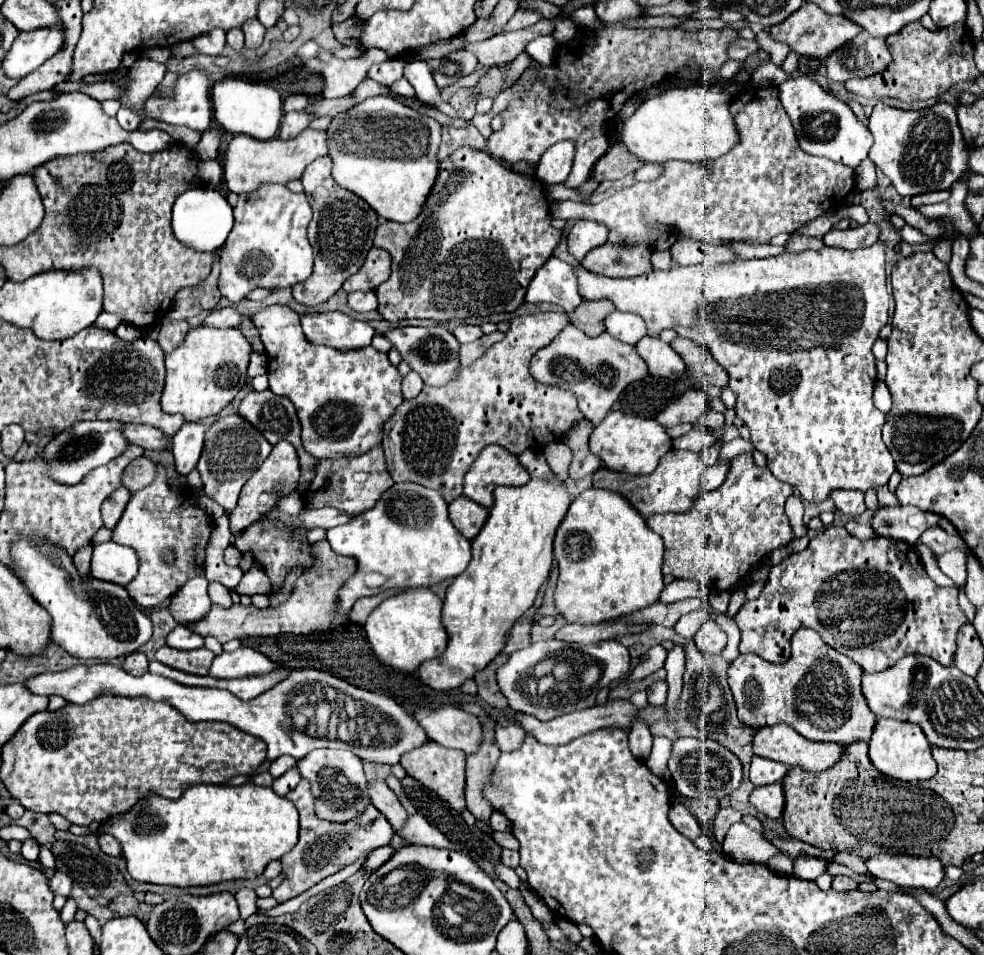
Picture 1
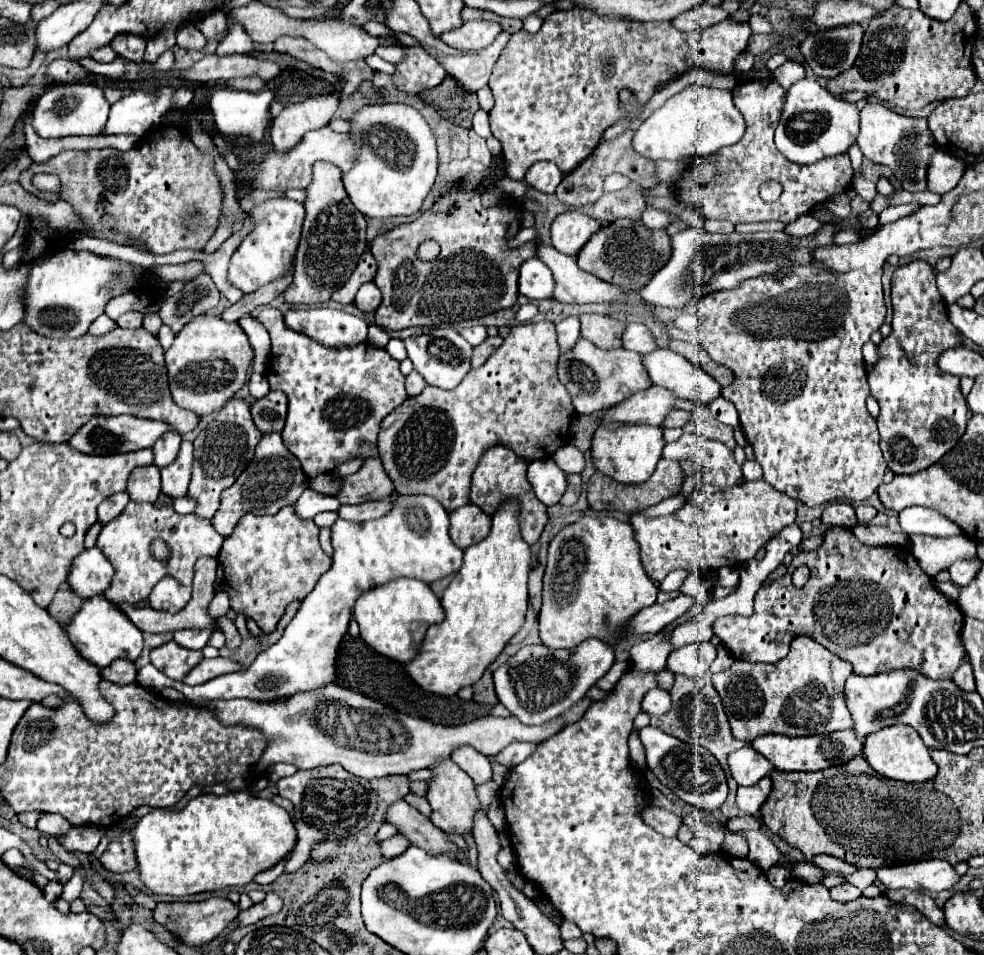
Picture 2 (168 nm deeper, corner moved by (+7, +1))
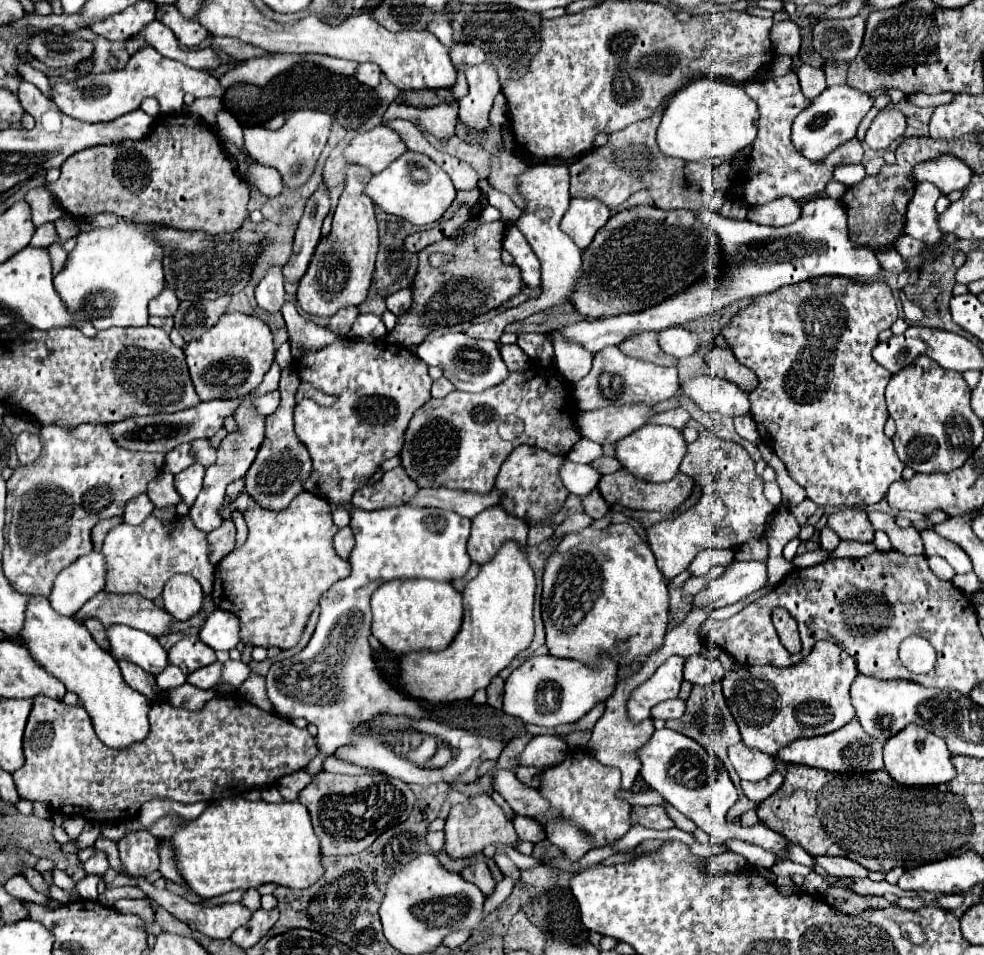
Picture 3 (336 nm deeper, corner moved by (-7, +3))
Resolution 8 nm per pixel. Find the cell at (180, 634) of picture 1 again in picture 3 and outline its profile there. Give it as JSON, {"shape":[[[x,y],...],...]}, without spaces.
{"shape":[[[214,610],[200,630],[200,640],[212,650],[232,650],[240,642],[240,628],[236,616],[224,610]]]}

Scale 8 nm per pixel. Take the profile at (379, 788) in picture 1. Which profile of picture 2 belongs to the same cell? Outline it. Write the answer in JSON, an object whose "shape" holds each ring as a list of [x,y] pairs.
{"shape":[[[396,800],[388,806],[384,814],[386,822],[396,826],[396,830],[406,836],[412,844],[418,844],[420,848],[426,848],[434,854],[448,854],[450,850],[456,850],[458,846],[448,842],[442,830],[438,830],[430,818],[422,816],[416,808],[412,808],[406,800]]]}

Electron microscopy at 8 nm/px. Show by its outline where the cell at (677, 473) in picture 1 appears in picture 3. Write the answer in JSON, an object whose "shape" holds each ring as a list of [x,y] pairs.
{"shape":[[[626,468],[614,472],[614,474],[606,474],[600,480],[598,492],[602,494],[602,498],[612,506],[612,504],[620,504],[624,508],[632,508],[632,510],[654,510],[654,512],[674,512],[690,494],[694,488],[694,480],[682,472],[678,472],[672,480],[656,484],[656,482],[644,482],[638,480],[636,476],[632,476]]]}

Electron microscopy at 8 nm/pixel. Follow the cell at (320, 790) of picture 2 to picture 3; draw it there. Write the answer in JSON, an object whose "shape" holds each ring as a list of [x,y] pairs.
{"shape":[[[318,772],[298,798],[310,812],[314,834],[322,844],[322,856],[360,854],[382,832],[408,820],[416,804],[416,796],[410,786],[390,776],[342,776],[330,772]]]}

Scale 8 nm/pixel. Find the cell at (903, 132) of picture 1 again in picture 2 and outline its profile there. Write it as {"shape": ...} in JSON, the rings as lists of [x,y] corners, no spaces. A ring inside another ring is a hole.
{"shape":[[[868,102],[860,110],[860,134],[858,134],[858,148],[862,150],[864,158],[874,164],[886,166],[892,170],[892,176],[902,184],[904,190],[918,192],[928,190],[928,162],[936,154],[938,144],[934,134],[928,128],[928,118],[908,118],[884,108],[878,102]],[[922,136],[924,140],[914,140]]]}

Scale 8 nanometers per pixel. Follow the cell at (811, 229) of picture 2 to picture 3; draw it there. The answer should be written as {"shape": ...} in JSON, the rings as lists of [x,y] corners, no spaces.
{"shape":[[[780,196],[772,202],[748,208],[748,218],[752,222],[768,226],[786,226],[790,222],[796,222],[798,216],[800,216],[800,204],[788,196]]]}

